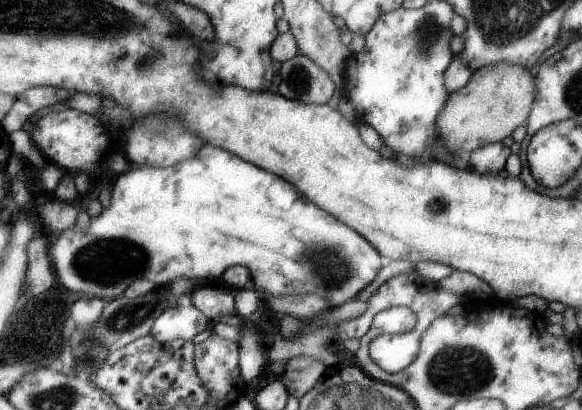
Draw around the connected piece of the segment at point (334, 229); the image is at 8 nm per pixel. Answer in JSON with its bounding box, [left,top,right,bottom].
[48,146,389,308]

